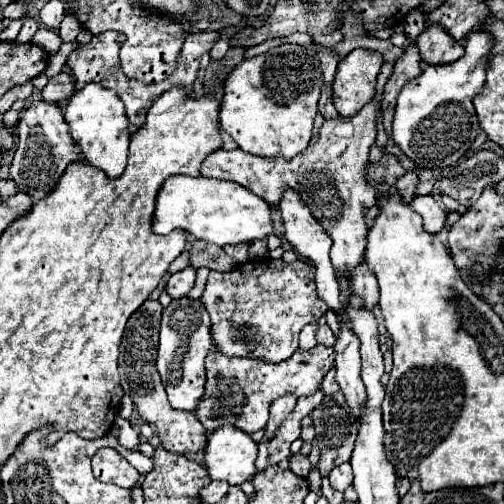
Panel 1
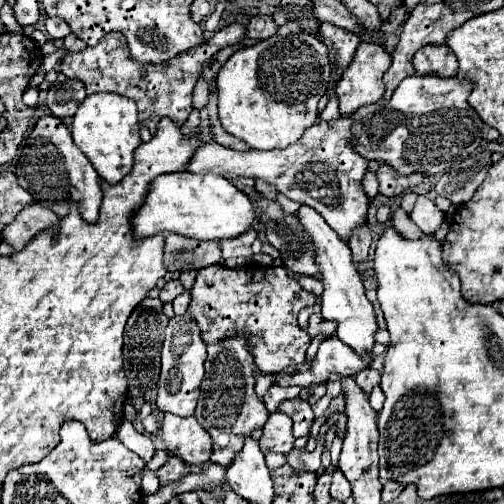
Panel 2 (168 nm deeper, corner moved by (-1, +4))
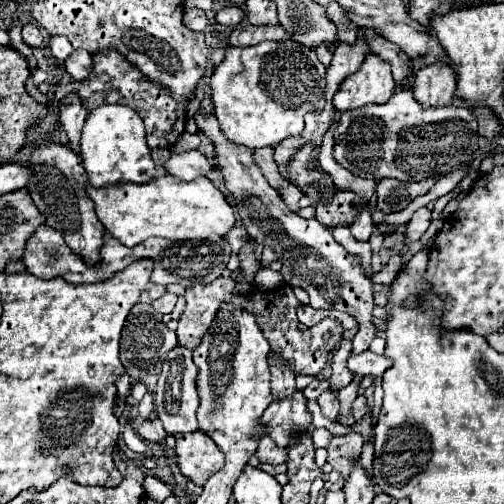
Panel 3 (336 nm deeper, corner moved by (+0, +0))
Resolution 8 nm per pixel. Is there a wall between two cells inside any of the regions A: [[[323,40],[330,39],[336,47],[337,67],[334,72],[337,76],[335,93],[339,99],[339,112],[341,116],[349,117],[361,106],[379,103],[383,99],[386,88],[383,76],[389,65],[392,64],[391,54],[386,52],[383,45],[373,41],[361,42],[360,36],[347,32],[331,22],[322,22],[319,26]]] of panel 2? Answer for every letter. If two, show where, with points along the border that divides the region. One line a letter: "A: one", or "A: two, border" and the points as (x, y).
A: two, border (361, 42), (355, 49), (341, 76), (337, 79)

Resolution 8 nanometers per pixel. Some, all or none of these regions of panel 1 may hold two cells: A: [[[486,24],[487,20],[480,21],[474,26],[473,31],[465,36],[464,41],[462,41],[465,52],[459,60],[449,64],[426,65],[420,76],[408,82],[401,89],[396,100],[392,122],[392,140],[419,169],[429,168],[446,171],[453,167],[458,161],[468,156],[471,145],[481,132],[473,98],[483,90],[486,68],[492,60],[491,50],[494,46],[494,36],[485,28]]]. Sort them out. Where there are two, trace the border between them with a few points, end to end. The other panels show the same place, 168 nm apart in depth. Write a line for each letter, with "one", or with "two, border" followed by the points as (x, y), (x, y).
A: one

